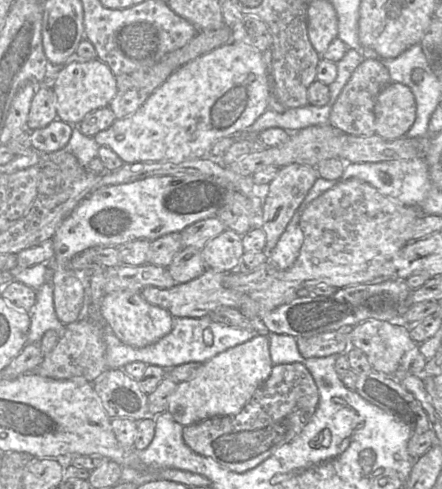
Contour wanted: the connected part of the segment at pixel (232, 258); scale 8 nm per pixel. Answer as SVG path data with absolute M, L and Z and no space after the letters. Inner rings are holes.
M230 229L220 233L201 249L207 270L224 273L235 271L244 253L242 235Z

